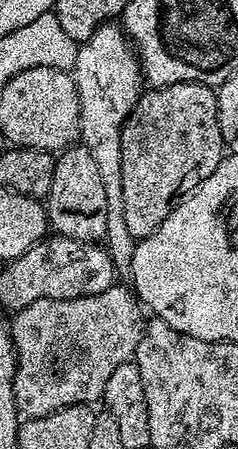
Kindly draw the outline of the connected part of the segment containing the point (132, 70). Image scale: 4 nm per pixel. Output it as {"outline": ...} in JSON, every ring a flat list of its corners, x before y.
{"outline":[[109,21,98,28,94,37,79,44,78,57,70,74,78,89,80,139,97,162,98,173,105,186,107,233,104,243,115,265,117,280,126,285,133,277,133,255,137,242,127,228,123,212,121,129,142,94,142,76,126,42,123,26]]}

